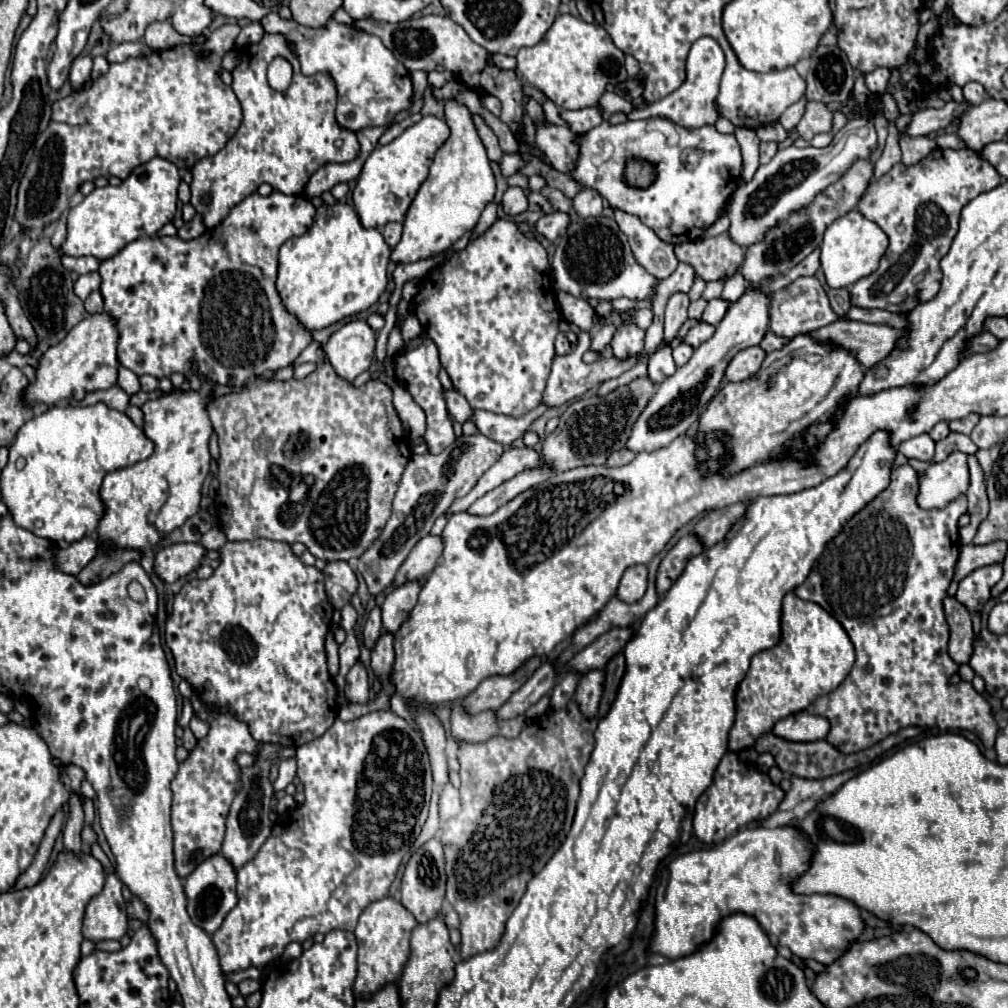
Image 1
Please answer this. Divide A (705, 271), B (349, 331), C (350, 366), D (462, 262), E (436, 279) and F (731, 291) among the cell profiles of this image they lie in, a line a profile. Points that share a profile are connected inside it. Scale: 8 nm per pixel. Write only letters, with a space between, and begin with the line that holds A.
A
B C
D E
F

